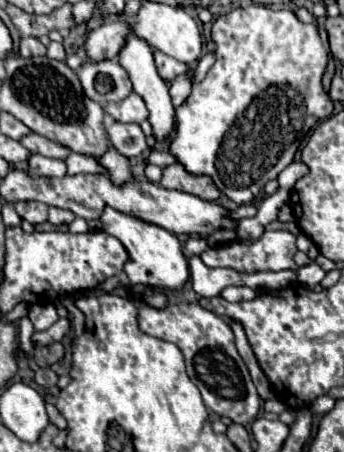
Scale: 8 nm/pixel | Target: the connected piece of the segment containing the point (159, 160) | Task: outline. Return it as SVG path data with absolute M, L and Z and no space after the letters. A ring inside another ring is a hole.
M161 148L161 150L153 150L153 152L151 152L149 162L165 168L165 166L169 166L169 164L175 164L177 160L173 160L173 156L169 156L169 150L163 150L163 148Z

